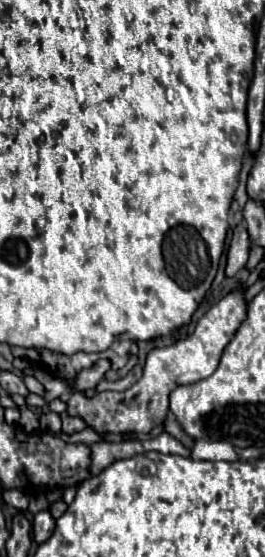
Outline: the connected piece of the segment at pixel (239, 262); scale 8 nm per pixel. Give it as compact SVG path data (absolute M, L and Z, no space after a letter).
M245 223L237 225L229 243L229 251L227 251L227 265L225 265L225 275L233 277L239 269L245 267L247 257L249 257L249 235L245 231Z

